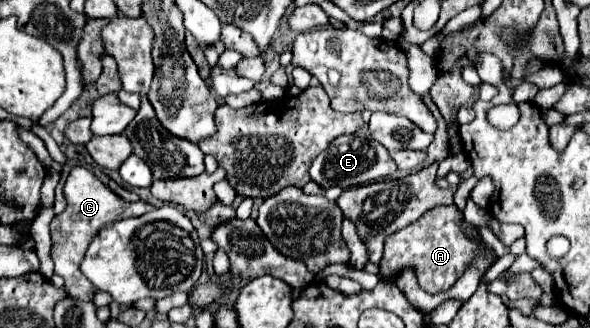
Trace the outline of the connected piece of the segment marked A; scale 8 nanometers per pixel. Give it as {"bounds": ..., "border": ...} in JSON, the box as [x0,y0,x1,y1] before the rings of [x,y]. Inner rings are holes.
{"bounds":[380,205,476,293],"border":[[[456,205],[434,207],[426,211],[422,219],[414,221],[410,227],[404,227],[402,231],[390,235],[390,239],[386,239],[384,245],[380,277],[392,279],[400,273],[402,267],[408,265],[416,271],[420,287],[428,293],[438,293],[440,289],[446,289],[446,285],[454,285],[476,253],[474,243],[458,229],[460,221],[462,213],[456,209]]]}

